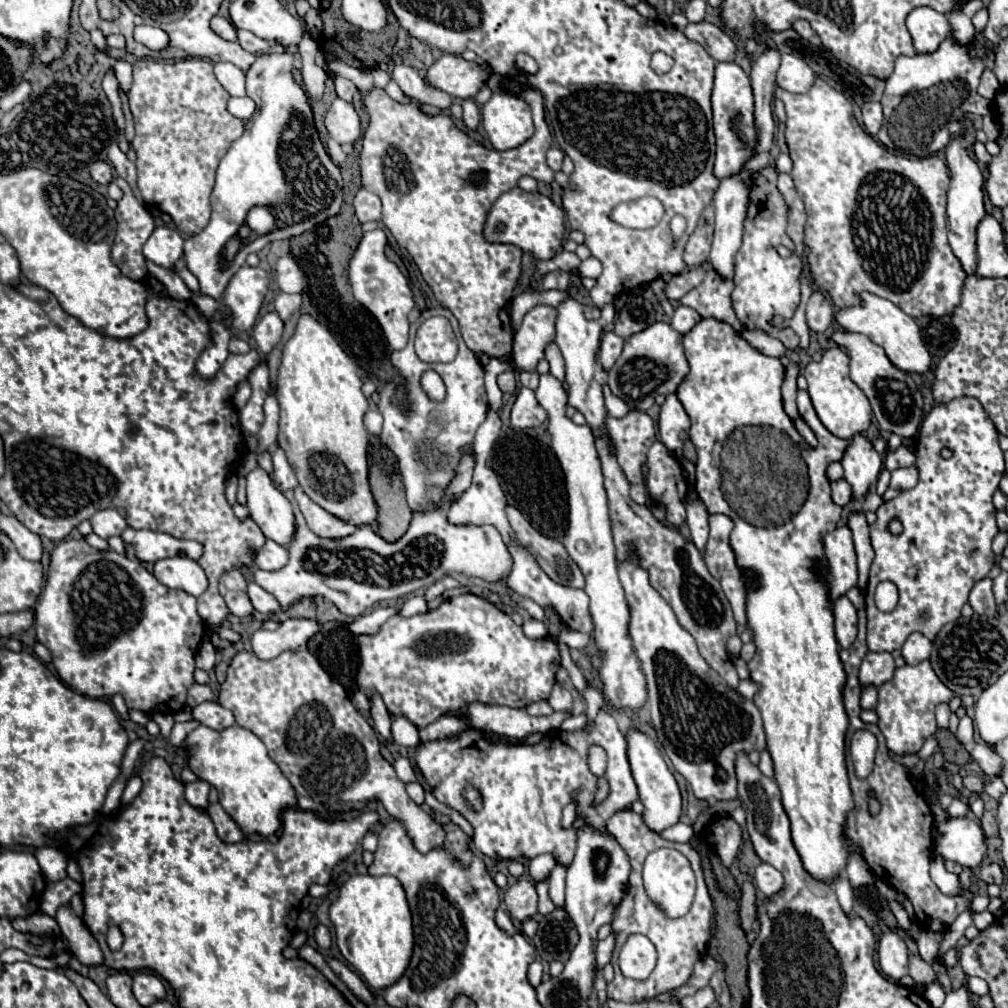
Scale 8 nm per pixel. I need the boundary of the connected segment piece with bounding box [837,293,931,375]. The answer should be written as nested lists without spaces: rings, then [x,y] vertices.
[[[861,293],[861,299],[865,305],[857,305],[857,307],[849,307],[849,309],[841,309],[837,313],[837,321],[845,331],[853,331],[853,333],[863,333],[867,335],[873,343],[877,343],[879,347],[883,347],[883,351],[887,353],[889,361],[905,371],[905,373],[927,373],[931,369],[931,353],[927,351],[923,339],[921,339],[921,331],[915,323],[913,317],[909,317],[907,313],[903,313],[899,307],[895,307],[891,301],[871,295],[871,293]]]

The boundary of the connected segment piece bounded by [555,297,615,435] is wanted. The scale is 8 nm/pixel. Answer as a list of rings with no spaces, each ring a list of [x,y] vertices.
[[[567,297],[565,301],[561,301],[559,305],[557,305],[557,319],[555,319],[555,343],[559,345],[559,349],[561,349],[561,353],[563,353],[563,359],[565,359],[565,365],[567,365],[567,377],[565,377],[565,381],[569,383],[569,387],[571,387],[571,393],[569,393],[569,397],[567,399],[567,403],[571,407],[575,407],[577,411],[581,411],[583,415],[585,415],[585,419],[587,419],[587,425],[593,429],[593,433],[595,435],[599,435],[599,433],[607,433],[607,429],[605,429],[605,417],[607,417],[607,409],[605,409],[605,401],[603,401],[603,391],[601,391],[601,387],[603,387],[603,383],[607,381],[607,373],[603,371],[603,367],[595,361],[597,357],[597,351],[599,351],[599,341],[601,341],[601,331],[603,331],[604,327],[609,323],[613,323],[615,316],[613,316],[610,312],[603,312],[603,308],[601,309],[601,316],[598,321],[589,321],[589,319],[585,319],[585,315],[583,315],[583,303],[579,303],[575,297]]]

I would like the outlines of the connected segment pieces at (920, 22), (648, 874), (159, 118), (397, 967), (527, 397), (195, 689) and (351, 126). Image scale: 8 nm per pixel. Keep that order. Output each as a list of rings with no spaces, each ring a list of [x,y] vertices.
[[[923,5],[923,7],[915,7],[907,15],[907,29],[913,37],[915,49],[919,53],[925,53],[925,51],[935,51],[939,47],[941,39],[949,35],[951,25],[943,13]]]
[[[657,849],[649,853],[643,867],[647,895],[655,903],[675,905],[677,911],[689,911],[695,895],[695,875],[689,861],[675,849]]]
[[[137,59],[133,63],[129,107],[135,121],[133,149],[137,153],[139,189],[147,205],[169,213],[187,235],[207,227],[217,163],[245,129],[243,121],[227,111],[227,99],[229,93],[217,81],[213,63],[205,59],[179,63]]]
[[[349,877],[339,889],[339,899],[329,907],[329,919],[335,925],[335,937],[341,955],[371,987],[387,989],[401,979],[413,955],[415,937],[405,889],[397,877]]]
[[[523,387],[517,393],[517,399],[511,407],[511,425],[517,429],[529,429],[529,427],[543,425],[545,419],[547,419],[547,413],[535,399],[535,393]]]
[[[195,683],[195,685],[189,689],[189,693],[187,693],[187,705],[189,705],[189,707],[193,707],[193,699],[195,699],[195,701],[213,701],[213,699],[215,699],[215,693],[211,691],[209,685],[199,685],[199,683]]]
[[[335,99],[325,115],[325,125],[329,131],[329,137],[333,137],[337,143],[355,143],[357,137],[361,135],[361,125],[359,125],[359,115],[355,113],[353,105]]]

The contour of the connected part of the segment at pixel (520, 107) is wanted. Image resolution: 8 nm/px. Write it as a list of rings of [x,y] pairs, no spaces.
[[[511,93],[493,95],[483,105],[483,127],[497,151],[519,147],[533,135],[531,107]]]

